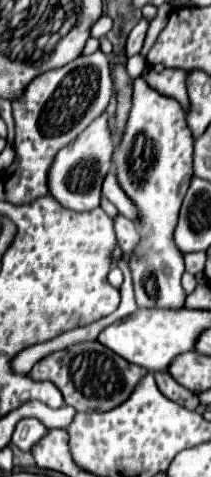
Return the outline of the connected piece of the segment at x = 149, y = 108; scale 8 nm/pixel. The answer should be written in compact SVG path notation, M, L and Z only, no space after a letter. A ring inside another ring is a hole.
M134 78L134 102L122 142L114 150L114 164L120 186L136 202L140 210L140 246L130 258L134 292L138 308L178 310L186 304L186 292L180 284L184 272L184 256L176 248L172 232L178 222L182 198L192 182L192 150L194 138L188 130L186 114L178 100L150 88L144 78Z

